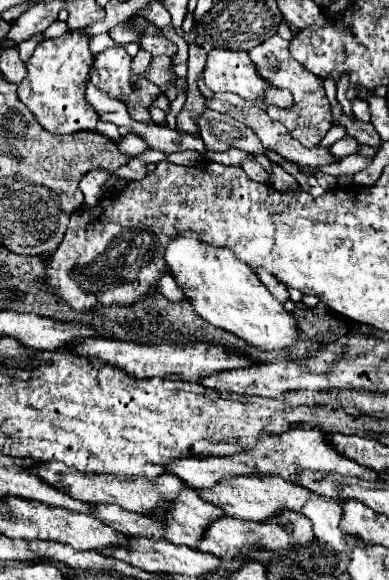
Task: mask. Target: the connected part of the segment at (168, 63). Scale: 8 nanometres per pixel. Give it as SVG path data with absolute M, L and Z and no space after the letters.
M168 55L154 57L152 63L150 63L150 67L146 71L148 71L148 75L152 75L154 83L160 83L160 89L164 93L168 81L172 79L172 59L168 59Z

